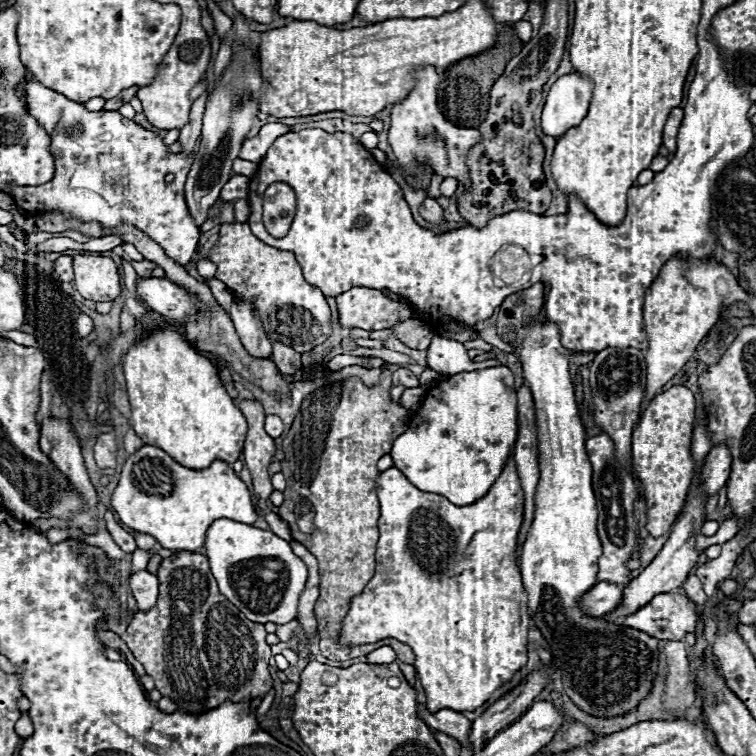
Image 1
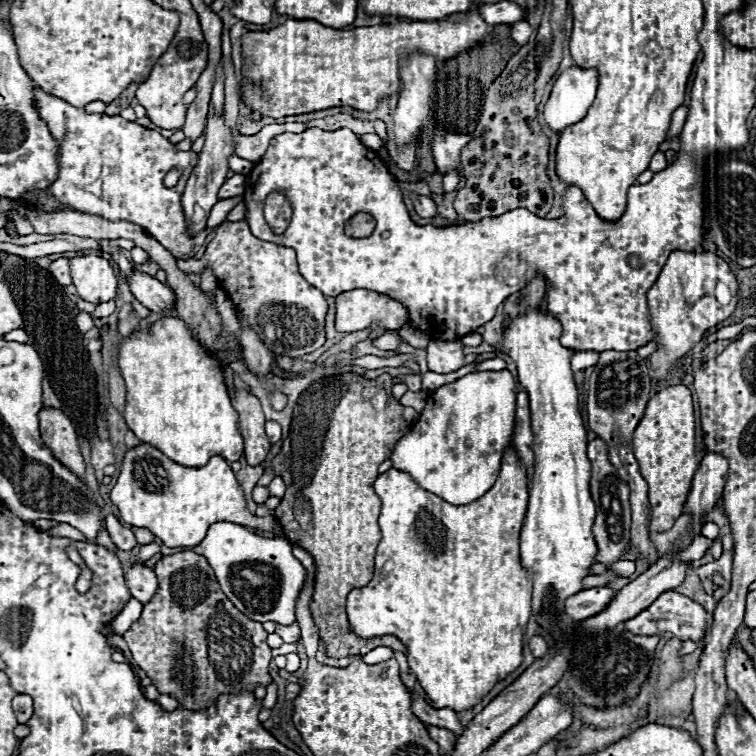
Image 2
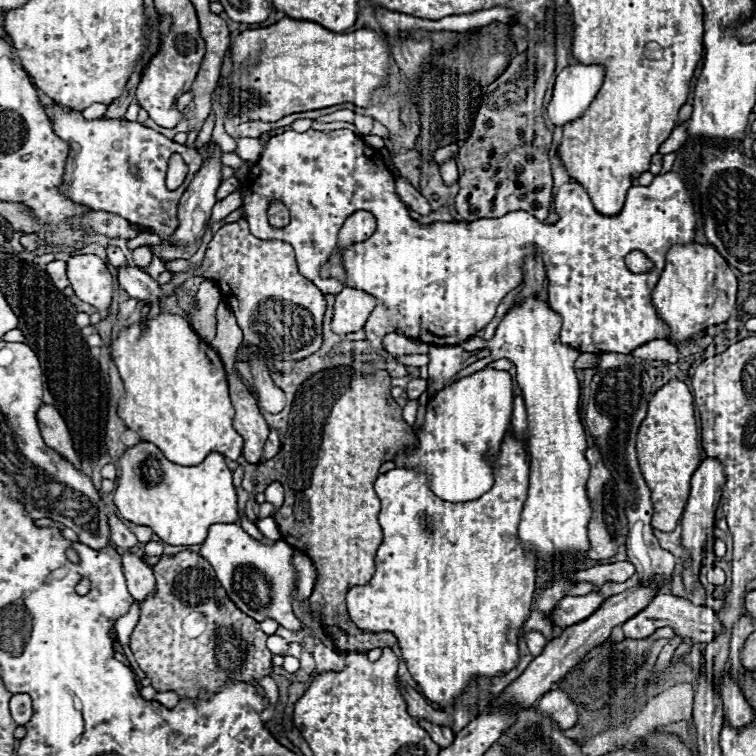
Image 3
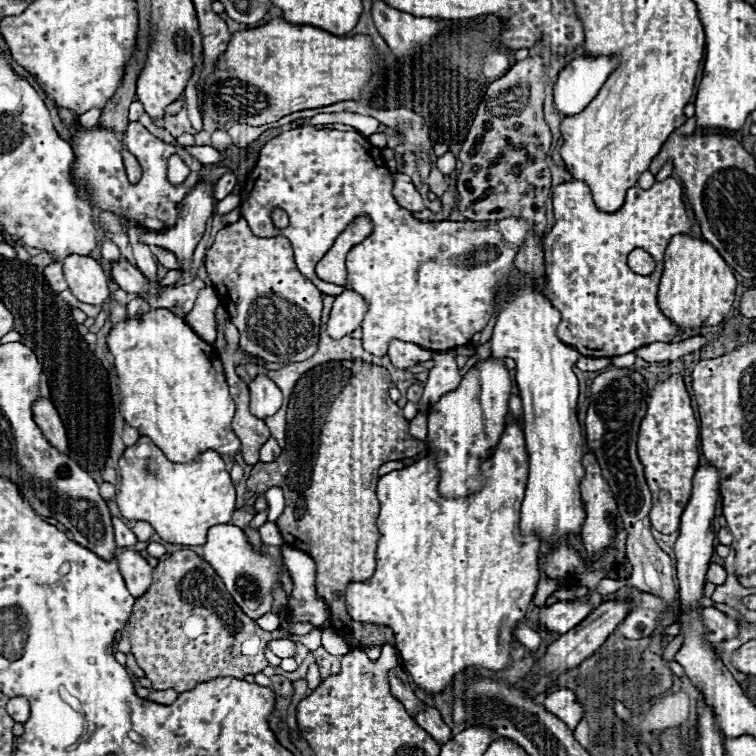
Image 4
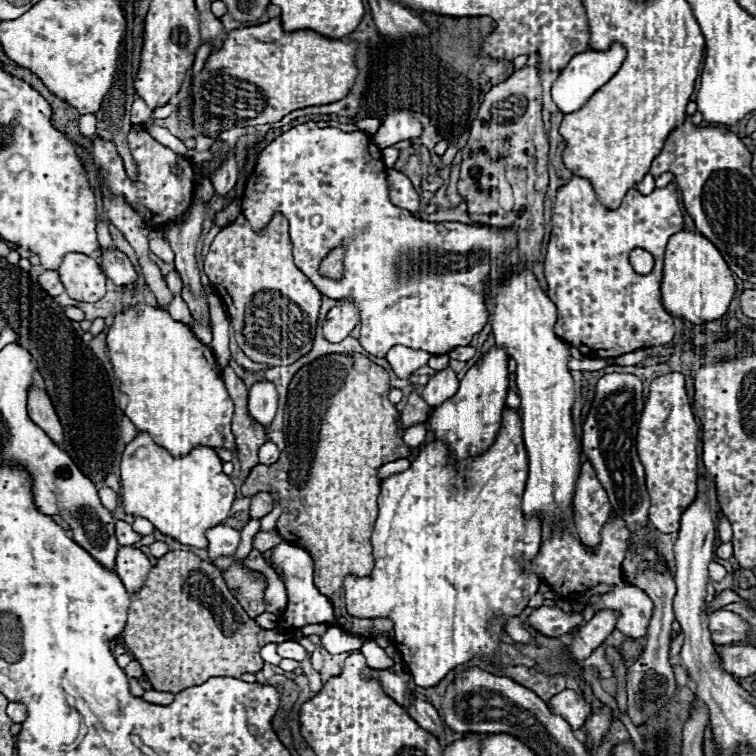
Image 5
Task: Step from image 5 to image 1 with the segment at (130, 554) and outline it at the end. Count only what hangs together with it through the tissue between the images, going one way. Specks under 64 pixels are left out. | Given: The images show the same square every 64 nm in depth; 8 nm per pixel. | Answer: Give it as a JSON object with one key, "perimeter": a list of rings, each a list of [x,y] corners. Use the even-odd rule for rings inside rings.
{"perimeter":[[[148,570],[132,572],[130,588],[132,588],[132,594],[134,594],[140,610],[148,610],[156,604],[156,598],[158,598],[158,578],[156,578],[156,574],[150,574]]]}

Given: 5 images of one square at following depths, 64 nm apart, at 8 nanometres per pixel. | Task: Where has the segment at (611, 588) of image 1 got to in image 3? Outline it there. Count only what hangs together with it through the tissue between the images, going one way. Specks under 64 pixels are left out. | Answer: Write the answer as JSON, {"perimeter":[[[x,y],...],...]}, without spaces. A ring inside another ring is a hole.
{"perimeter":[[[586,594],[586,596],[568,596],[562,598],[556,604],[556,610],[550,612],[550,620],[558,628],[568,628],[574,626],[576,622],[582,622],[588,618],[588,614],[594,614],[602,606],[604,598],[602,594]]]}

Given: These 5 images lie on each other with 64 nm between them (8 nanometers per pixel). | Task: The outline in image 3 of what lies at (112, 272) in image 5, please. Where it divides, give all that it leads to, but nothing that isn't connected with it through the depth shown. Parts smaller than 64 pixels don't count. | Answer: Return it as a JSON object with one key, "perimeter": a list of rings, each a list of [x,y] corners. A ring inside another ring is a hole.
{"perimeter":[[[122,266],[118,268],[118,282],[122,290],[130,294],[130,298],[142,300],[142,302],[160,302],[166,298],[166,294],[160,290],[160,284],[152,280],[144,270]]]}

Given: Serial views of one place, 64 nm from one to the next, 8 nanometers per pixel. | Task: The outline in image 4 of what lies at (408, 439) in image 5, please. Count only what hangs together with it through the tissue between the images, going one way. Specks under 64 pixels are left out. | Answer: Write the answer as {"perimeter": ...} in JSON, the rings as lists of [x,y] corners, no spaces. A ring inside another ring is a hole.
{"perimeter":[[[418,414],[414,420],[410,420],[408,434],[416,440],[426,440],[426,414]]]}

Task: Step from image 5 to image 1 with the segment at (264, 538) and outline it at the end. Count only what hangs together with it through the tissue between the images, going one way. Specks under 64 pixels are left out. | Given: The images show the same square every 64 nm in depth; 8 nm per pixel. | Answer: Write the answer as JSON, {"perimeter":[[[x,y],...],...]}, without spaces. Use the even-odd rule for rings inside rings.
{"perimeter":[[[142,446],[134,454],[130,454],[122,466],[120,480],[116,490],[112,492],[112,506],[118,512],[122,524],[136,532],[152,534],[164,548],[168,550],[188,550],[196,552],[204,544],[204,536],[208,526],[218,518],[230,518],[244,524],[254,524],[258,514],[252,508],[252,498],[246,484],[234,474],[232,466],[226,462],[212,462],[204,470],[190,470],[174,462],[166,452],[156,446]]]}

